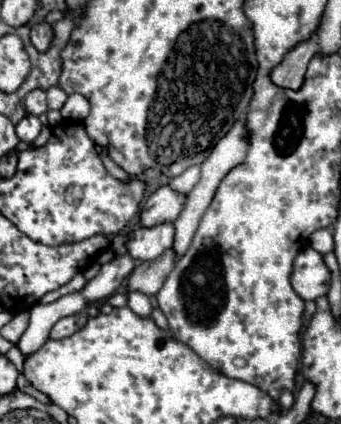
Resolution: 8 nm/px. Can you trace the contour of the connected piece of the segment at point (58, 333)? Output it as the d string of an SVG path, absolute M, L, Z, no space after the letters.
M80 312L78 315L78 320L76 320L76 316L66 316L66 318L60 318L56 324L54 324L54 328L50 330L50 338L56 338L56 340L60 340L60 338L66 338L66 336L72 336L76 330L84 327L86 324L86 314L84 312Z

